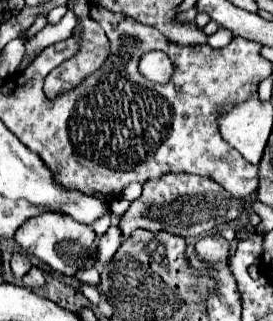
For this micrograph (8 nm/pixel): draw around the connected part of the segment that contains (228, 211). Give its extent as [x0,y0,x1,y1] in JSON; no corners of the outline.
[118,173,242,239]

